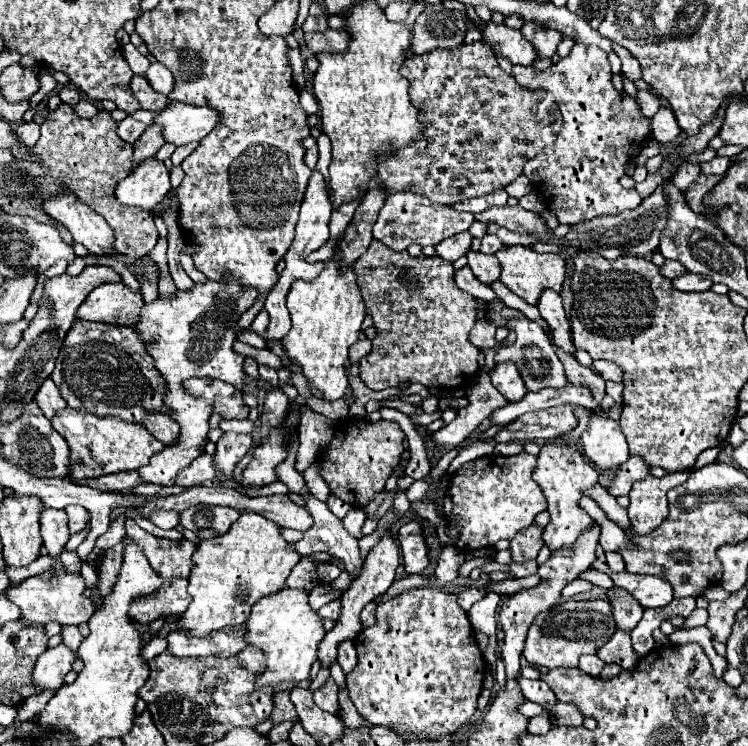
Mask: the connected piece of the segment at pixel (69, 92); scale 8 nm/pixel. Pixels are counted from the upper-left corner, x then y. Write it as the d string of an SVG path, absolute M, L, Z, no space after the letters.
M64 85L64 87L60 89L58 97L60 97L64 103L72 105L72 107L74 107L74 105L80 101L80 93L78 93L78 89L74 89L72 85Z

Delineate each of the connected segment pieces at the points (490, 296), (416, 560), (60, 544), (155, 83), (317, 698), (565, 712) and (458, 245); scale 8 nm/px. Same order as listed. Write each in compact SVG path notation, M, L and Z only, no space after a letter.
M468 267L456 271L456 285L458 285L462 291L466 291L466 293L478 297L478 299L484 299L484 301L488 301L488 303L496 299L496 293L492 291L492 287L486 285L486 283L482 283L482 281L478 281L478 277L476 277Z
M408 521L398 529L398 543L404 557L406 573L420 573L428 565L426 543L422 539L422 527L418 521Z
M42 507L40 525L42 525L42 537L44 537L44 547L46 547L48 555L58 559L58 555L62 553L66 541L70 539L66 511L64 509Z
M152 63L146 71L146 79L152 85L152 89L162 95L170 95L170 91L174 89L174 77L170 69L164 67L162 63Z
M328 679L316 693L314 693L314 703L328 711L328 713L338 713L338 685Z
M556 703L556 707L550 711L550 721L554 725L566 725L566 727L580 727L584 717L578 711L578 707L570 705L570 703Z
M462 231L454 237L448 237L442 241L442 245L436 245L436 255L440 255L444 261L456 261L458 257L462 257L472 243L472 235L468 231Z

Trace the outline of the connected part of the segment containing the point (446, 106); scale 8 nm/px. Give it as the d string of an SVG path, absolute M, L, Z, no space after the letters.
M482 41L472 45L458 45L458 49L434 49L430 53L414 55L412 59L404 61L402 77L410 81L410 101L420 109L418 119L422 123L422 137L418 137L414 145L408 145L406 149L400 149L398 153L392 153L390 157L382 157L382 161L378 161L378 177L374 177L374 189L362 197L354 219L338 243L338 251L342 255L340 267L354 265L356 259L366 253L372 241L372 227L386 199L382 193L378 193L378 183L386 185L390 193L412 189L430 197L434 203L454 205L470 197L480 197L496 189L504 189L522 173L524 163L534 157L534 153L540 153L558 137L562 115L554 97L550 97L550 93L544 93L544 89L522 89L512 75L504 73L498 67L492 49L488 45L482 45Z

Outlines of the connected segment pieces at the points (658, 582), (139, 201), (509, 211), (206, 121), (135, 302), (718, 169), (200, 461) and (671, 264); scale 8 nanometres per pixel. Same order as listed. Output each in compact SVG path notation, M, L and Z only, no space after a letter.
M628 571L612 575L614 585L628 589L642 607L664 607L672 601L670 583L654 577L654 575L634 575Z
M146 159L116 187L116 199L126 207L152 211L162 197L172 189L168 169L156 159Z
M510 205L490 207L482 213L476 213L474 219L482 221L482 223L498 223L498 225L502 225L514 233L538 237L538 241L554 243L560 249L564 249L564 239L552 235L552 229L546 227L546 221L540 217L540 213L526 211L520 205L516 205L516 207L510 207Z
M168 101L166 109L154 117L154 123L162 127L166 143L180 147L204 139L214 129L214 123L218 123L218 113L182 101Z
M104 283L84 299L76 317L84 321L136 325L140 321L142 307L144 301L140 291L128 289L124 283Z
M714 157L708 163L702 163L702 173L704 175L724 175L730 167L730 159L728 157Z
M208 453L196 457L186 469L182 469L176 475L176 485L180 487L192 487L192 485L202 485L208 479L216 477L216 469L212 465L212 457Z
M666 259L666 263L660 267L660 275L666 277L666 279L672 279L672 277L684 273L684 271L686 271L686 269L684 269L678 261L672 261L672 259Z

